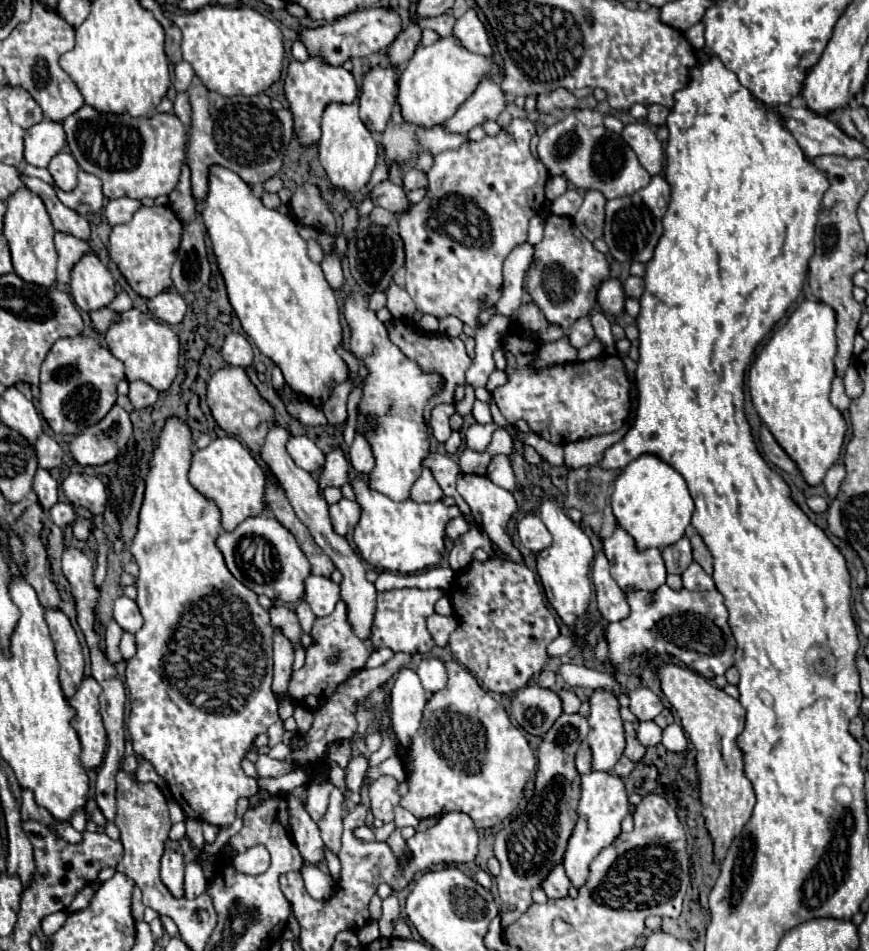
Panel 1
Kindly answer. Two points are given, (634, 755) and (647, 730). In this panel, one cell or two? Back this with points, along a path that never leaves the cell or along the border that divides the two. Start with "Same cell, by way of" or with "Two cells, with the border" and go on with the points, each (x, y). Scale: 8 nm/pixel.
Two cells, with the border (636, 725), (635, 730), (638, 739), (642, 742), (642, 745), (644, 745), (644, 747), (649, 750)

